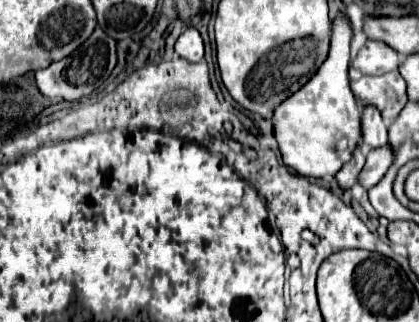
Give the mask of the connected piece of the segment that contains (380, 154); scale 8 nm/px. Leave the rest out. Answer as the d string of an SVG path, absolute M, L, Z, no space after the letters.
M389 144L383 146L383 148L371 150L371 152L367 154L365 168L359 172L359 184L361 184L365 190L373 188L373 186L385 176L387 168L391 166L391 162L393 162L393 152L391 152Z

